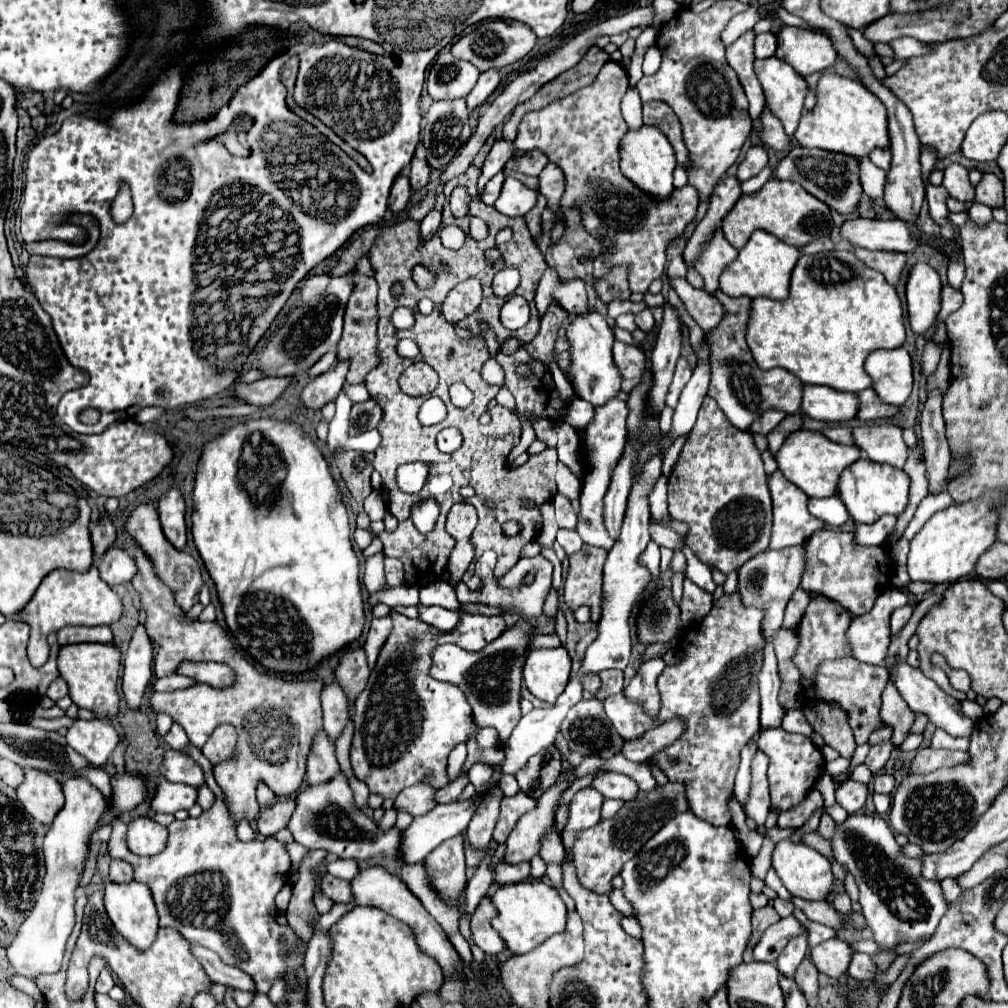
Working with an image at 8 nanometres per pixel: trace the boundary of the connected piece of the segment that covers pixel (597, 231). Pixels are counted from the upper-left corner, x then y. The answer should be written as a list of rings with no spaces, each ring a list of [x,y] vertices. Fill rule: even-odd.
[[[606,62],[594,84],[552,102],[538,112],[528,112],[518,126],[516,142],[500,138],[493,144],[478,180],[478,190],[482,192],[482,184],[504,168],[514,146],[518,150],[542,150],[548,160],[564,172],[562,206],[580,210],[584,228],[604,244],[606,252],[602,256],[606,268],[626,266],[630,290],[644,294],[650,282],[662,276],[668,244],[680,236],[686,224],[696,216],[698,194],[692,186],[682,186],[676,188],[670,198],[658,200],[640,190],[620,172],[618,148],[622,134],[628,130],[620,114],[620,102],[626,90],[628,76],[624,66],[618,62]]]

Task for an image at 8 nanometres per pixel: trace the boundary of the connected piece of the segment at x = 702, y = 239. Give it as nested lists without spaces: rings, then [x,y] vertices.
[[[736,176],[722,178],[722,180],[714,186],[708,212],[706,212],[704,220],[696,226],[694,234],[690,236],[690,240],[686,242],[686,248],[684,248],[684,262],[686,262],[688,266],[692,266],[692,260],[700,254],[702,244],[708,242],[712,230],[714,230],[714,228],[720,224],[720,220],[732,210],[732,206],[736,204],[736,200],[738,200],[740,196],[742,196],[742,190],[740,190],[740,180],[738,180]]]

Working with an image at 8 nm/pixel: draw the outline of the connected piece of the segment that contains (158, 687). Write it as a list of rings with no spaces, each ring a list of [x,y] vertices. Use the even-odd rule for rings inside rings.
[[[172,674],[172,676],[166,676],[166,678],[156,678],[152,688],[156,692],[172,692],[172,690],[178,690],[178,688],[184,688],[184,686],[190,686],[190,684],[194,684],[192,678]]]

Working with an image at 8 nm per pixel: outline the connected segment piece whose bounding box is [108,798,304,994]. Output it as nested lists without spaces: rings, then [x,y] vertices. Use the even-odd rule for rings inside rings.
[[[216,798],[212,808],[204,810],[198,818],[186,818],[174,822],[174,826],[168,826],[170,842],[166,850],[158,856],[144,858],[126,852],[126,822],[116,818],[112,822],[108,854],[112,858],[126,858],[134,868],[134,880],[150,886],[160,926],[170,926],[186,940],[214,950],[224,962],[248,972],[254,978],[258,992],[266,994],[278,974],[294,972],[304,962],[294,954],[296,936],[292,930],[276,922],[274,896],[286,884],[290,872],[286,844],[276,838],[252,842],[238,840],[220,798]],[[208,914],[216,914],[216,920],[212,918],[210,926],[202,926],[202,920]],[[282,934],[290,940],[290,960],[280,958]]]

